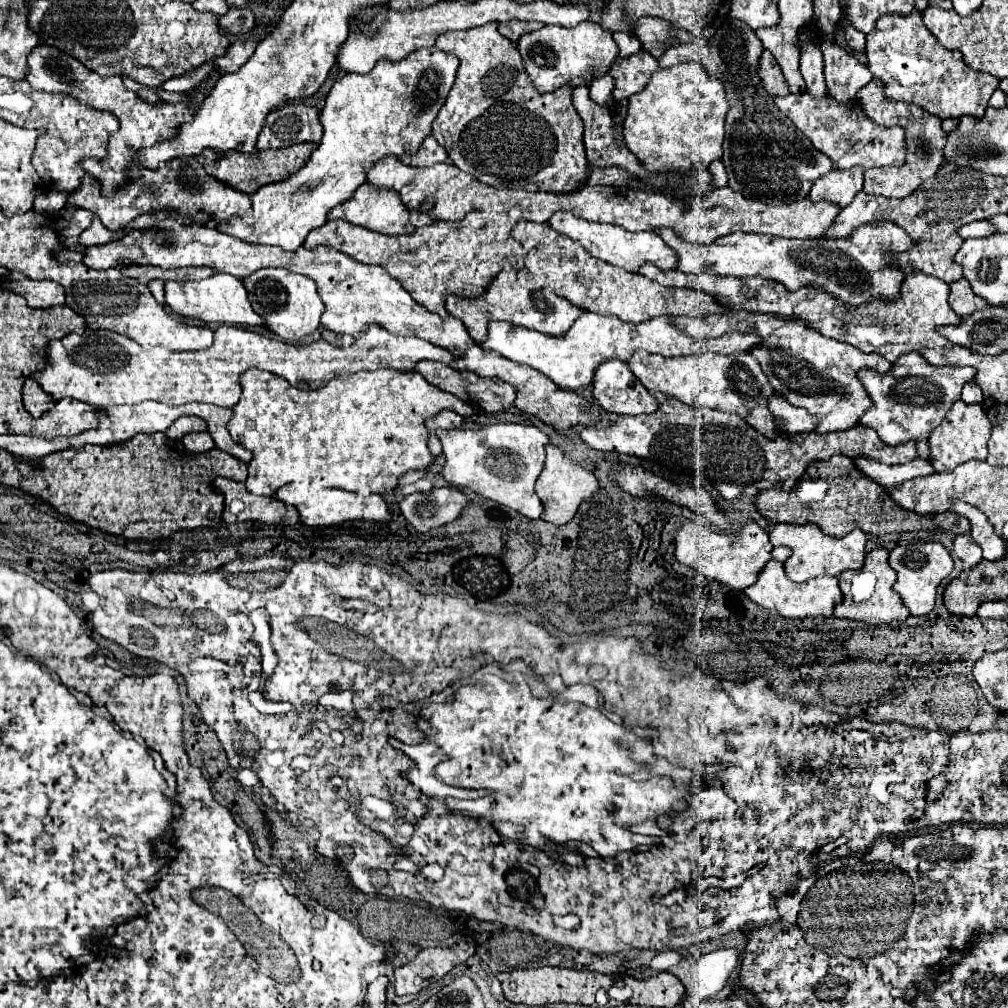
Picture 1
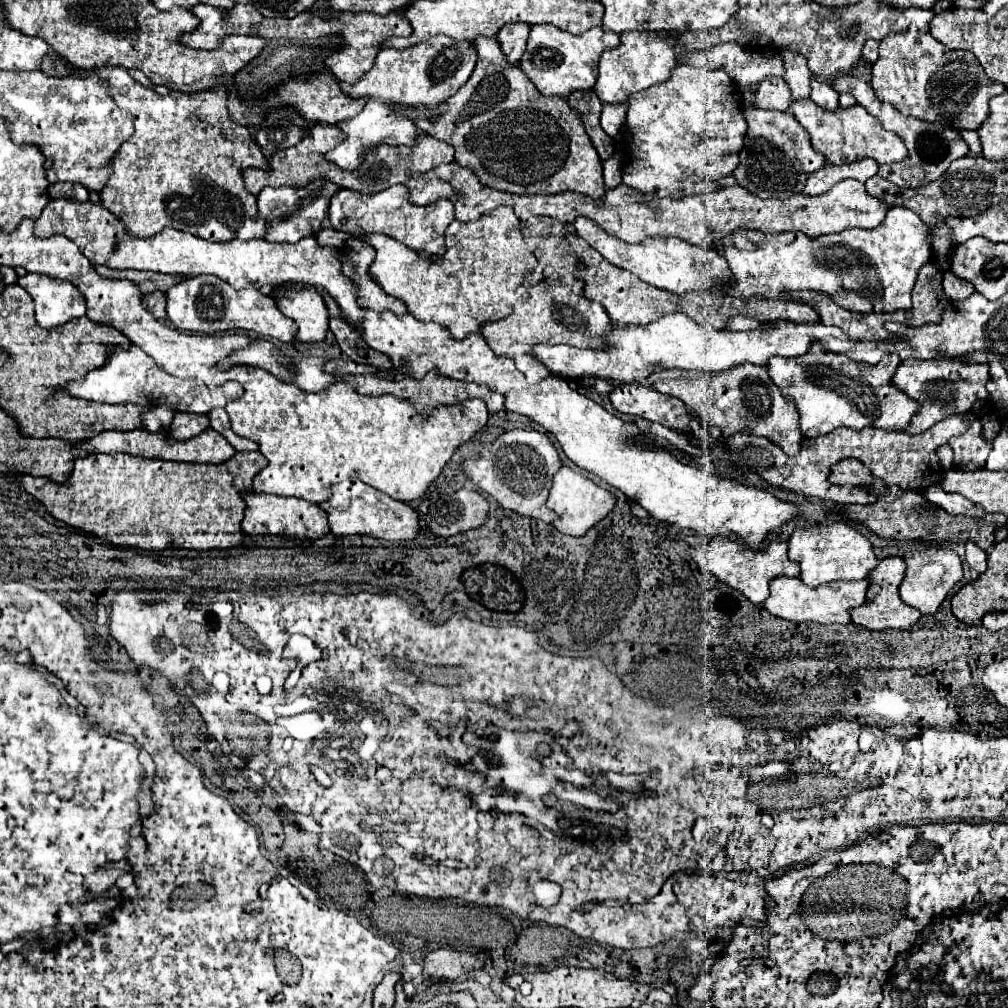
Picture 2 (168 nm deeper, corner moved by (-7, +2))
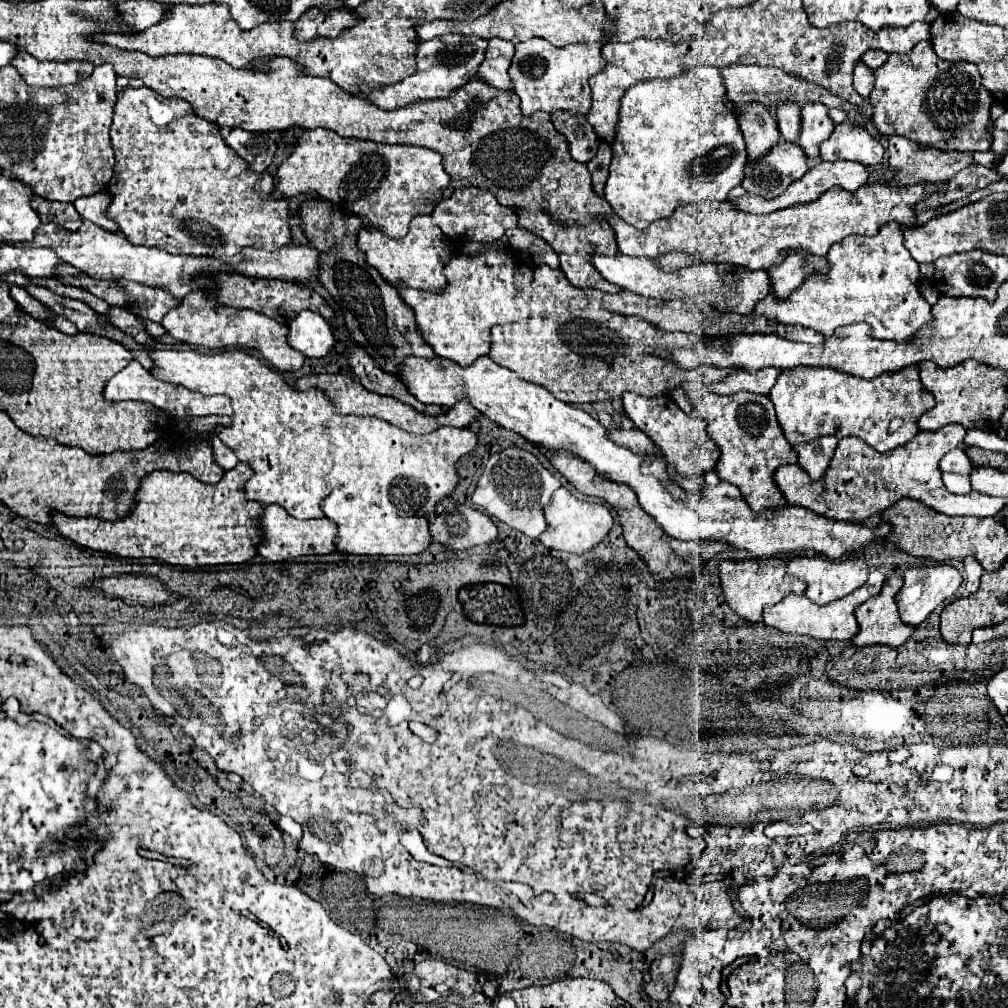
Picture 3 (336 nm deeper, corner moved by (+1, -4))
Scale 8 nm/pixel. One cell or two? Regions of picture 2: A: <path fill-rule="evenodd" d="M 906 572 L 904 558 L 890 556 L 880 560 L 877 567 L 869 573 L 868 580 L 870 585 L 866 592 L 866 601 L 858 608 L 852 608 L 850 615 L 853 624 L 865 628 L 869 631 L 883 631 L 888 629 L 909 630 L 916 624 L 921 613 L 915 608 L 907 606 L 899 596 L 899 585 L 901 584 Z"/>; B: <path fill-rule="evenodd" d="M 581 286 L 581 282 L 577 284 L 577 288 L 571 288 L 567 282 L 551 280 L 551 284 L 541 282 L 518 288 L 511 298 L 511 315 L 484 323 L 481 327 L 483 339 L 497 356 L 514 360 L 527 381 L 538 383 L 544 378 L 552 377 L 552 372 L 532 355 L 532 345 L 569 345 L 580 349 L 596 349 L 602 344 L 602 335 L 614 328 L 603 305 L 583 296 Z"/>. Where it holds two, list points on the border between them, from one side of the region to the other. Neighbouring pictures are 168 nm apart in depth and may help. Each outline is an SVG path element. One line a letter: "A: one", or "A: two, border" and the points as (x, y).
A: one
B: one

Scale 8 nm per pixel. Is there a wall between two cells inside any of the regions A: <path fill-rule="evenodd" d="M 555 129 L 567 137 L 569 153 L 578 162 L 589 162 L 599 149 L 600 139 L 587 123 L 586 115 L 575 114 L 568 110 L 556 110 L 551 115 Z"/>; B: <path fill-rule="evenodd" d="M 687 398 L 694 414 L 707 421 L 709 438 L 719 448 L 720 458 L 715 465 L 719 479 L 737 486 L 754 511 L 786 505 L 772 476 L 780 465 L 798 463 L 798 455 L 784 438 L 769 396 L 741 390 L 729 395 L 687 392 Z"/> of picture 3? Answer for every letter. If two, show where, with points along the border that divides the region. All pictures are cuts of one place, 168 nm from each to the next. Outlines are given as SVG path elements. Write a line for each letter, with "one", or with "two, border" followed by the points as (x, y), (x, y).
A: one
B: one

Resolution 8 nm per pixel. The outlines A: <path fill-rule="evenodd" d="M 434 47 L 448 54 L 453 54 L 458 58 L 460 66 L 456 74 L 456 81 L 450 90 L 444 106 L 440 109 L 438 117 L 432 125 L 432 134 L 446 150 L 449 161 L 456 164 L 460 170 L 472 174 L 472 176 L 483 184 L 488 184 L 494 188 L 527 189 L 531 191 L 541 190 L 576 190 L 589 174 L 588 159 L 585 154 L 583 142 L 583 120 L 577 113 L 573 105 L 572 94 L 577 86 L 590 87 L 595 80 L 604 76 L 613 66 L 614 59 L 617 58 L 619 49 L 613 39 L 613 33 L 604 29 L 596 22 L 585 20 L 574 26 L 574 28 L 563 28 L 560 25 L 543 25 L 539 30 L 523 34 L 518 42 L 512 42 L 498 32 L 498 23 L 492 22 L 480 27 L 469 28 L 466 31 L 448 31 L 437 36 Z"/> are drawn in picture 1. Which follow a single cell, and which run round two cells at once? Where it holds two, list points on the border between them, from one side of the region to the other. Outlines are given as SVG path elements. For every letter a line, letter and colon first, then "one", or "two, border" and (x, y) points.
A: two, border (517, 43), (524, 69), (541, 92), (550, 91), (566, 82), (570, 82), (574, 87)

